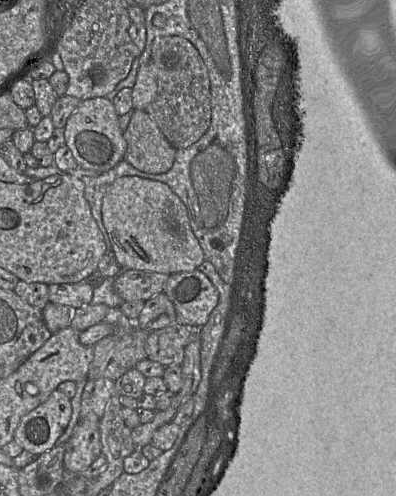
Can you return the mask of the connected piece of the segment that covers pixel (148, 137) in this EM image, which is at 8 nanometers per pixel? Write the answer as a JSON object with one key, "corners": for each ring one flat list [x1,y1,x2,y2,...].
{"corners":[[135,109,124,131,127,149,123,160,146,173,165,173,174,164,177,149,168,141,153,118]]}

